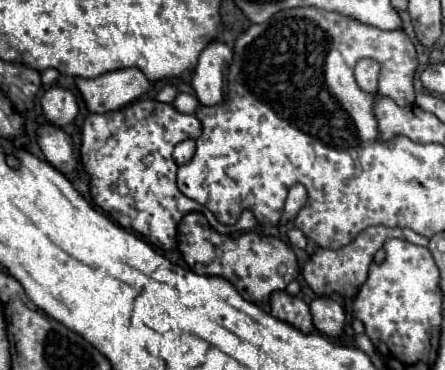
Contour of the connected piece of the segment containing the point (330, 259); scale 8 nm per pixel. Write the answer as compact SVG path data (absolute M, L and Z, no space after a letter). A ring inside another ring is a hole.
M371 226L365 228L363 232L359 232L359 236L349 244L343 246L339 250L325 250L325 248L317 248L315 254L303 264L303 278L309 284L309 288L317 294L317 296L329 296L329 292L335 292L339 296L347 296L353 298L355 292L363 286L363 280L367 280L367 272L373 261L373 254L391 238L399 238L399 240L407 240L411 244L417 246L427 246L427 238L415 234L409 228L387 228L387 226Z

